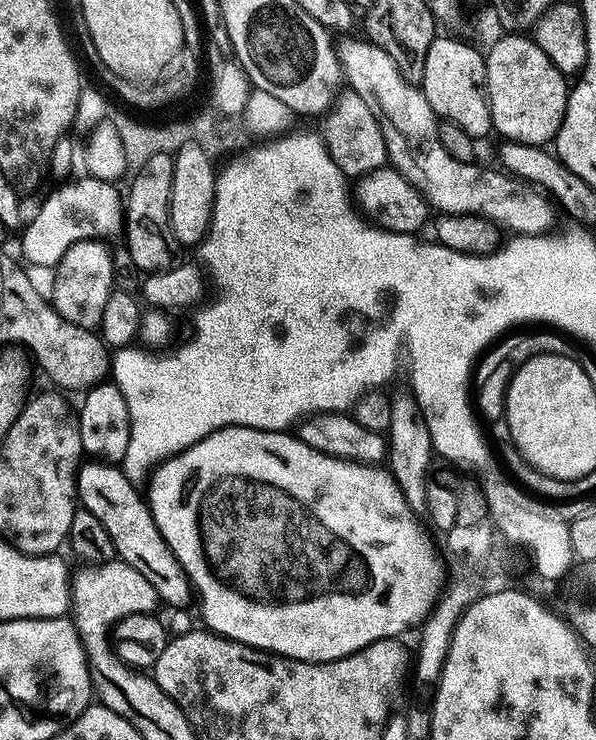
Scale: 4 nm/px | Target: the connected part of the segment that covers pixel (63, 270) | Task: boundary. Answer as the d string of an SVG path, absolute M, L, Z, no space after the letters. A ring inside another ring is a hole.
M94 238L73 241L57 262L52 280L50 303L66 322L93 330L99 329L106 298L114 291L112 284L112 256L103 241Z

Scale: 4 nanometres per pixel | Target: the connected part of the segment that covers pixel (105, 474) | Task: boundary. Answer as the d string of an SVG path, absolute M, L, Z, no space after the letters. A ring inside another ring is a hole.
M88 462L76 474L76 494L79 503L90 510L102 526L106 526L106 534L110 534L112 545L116 547L116 556L125 564L134 566L150 586L154 586L157 597L164 600L172 608L184 608L194 600L194 589L188 580L184 567L170 550L170 546L162 538L158 526L152 517L152 509L147 499L138 493L137 487L124 476L119 467L107 462Z

